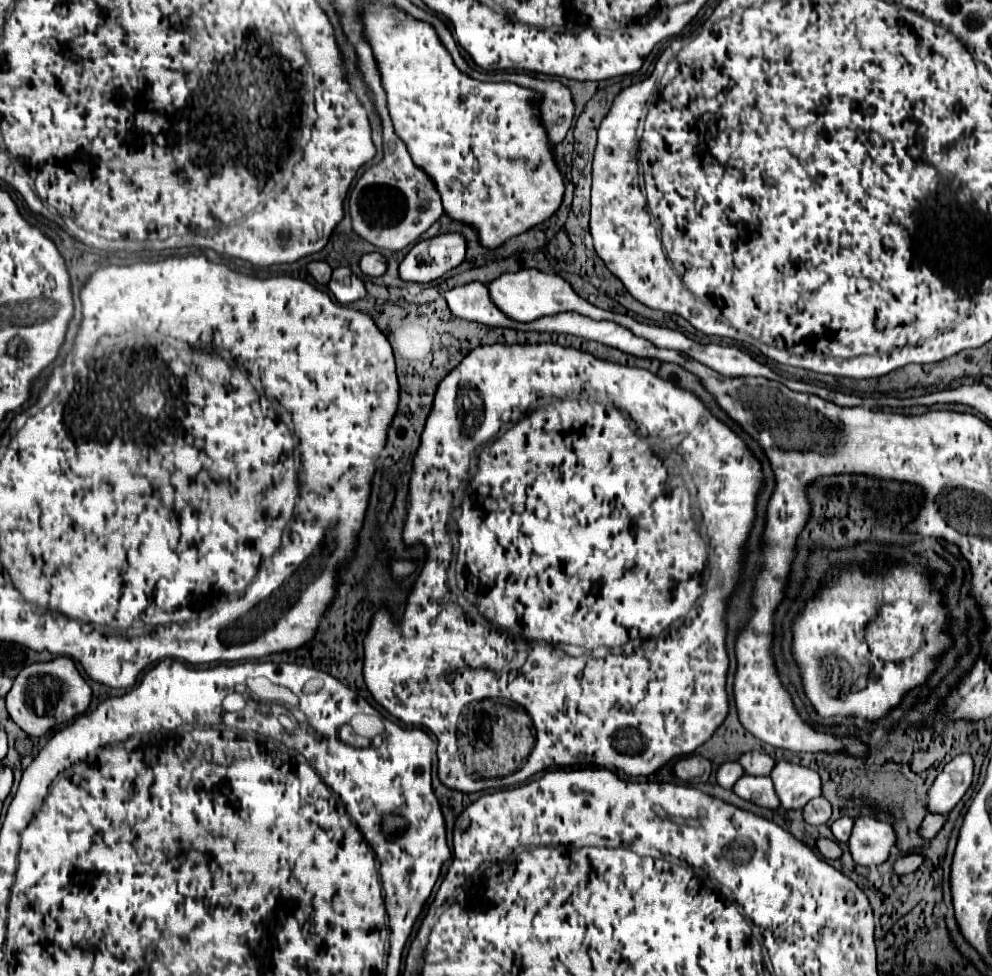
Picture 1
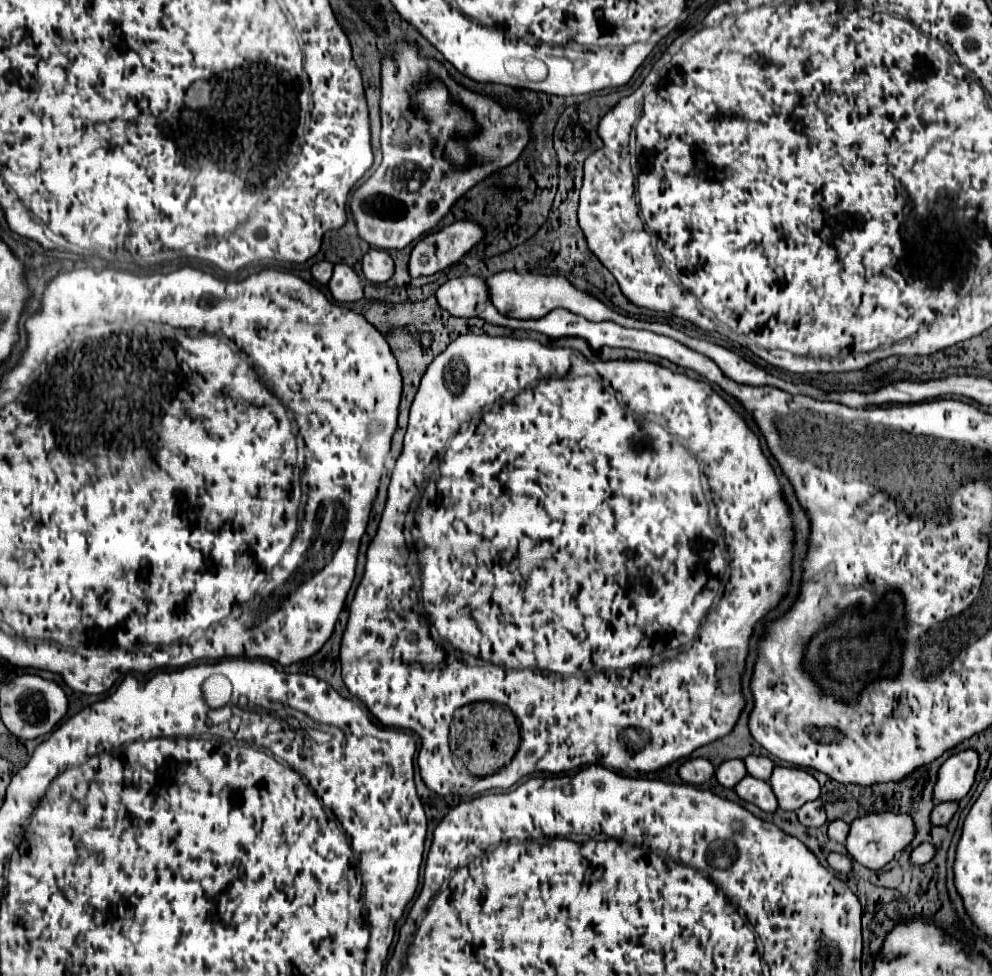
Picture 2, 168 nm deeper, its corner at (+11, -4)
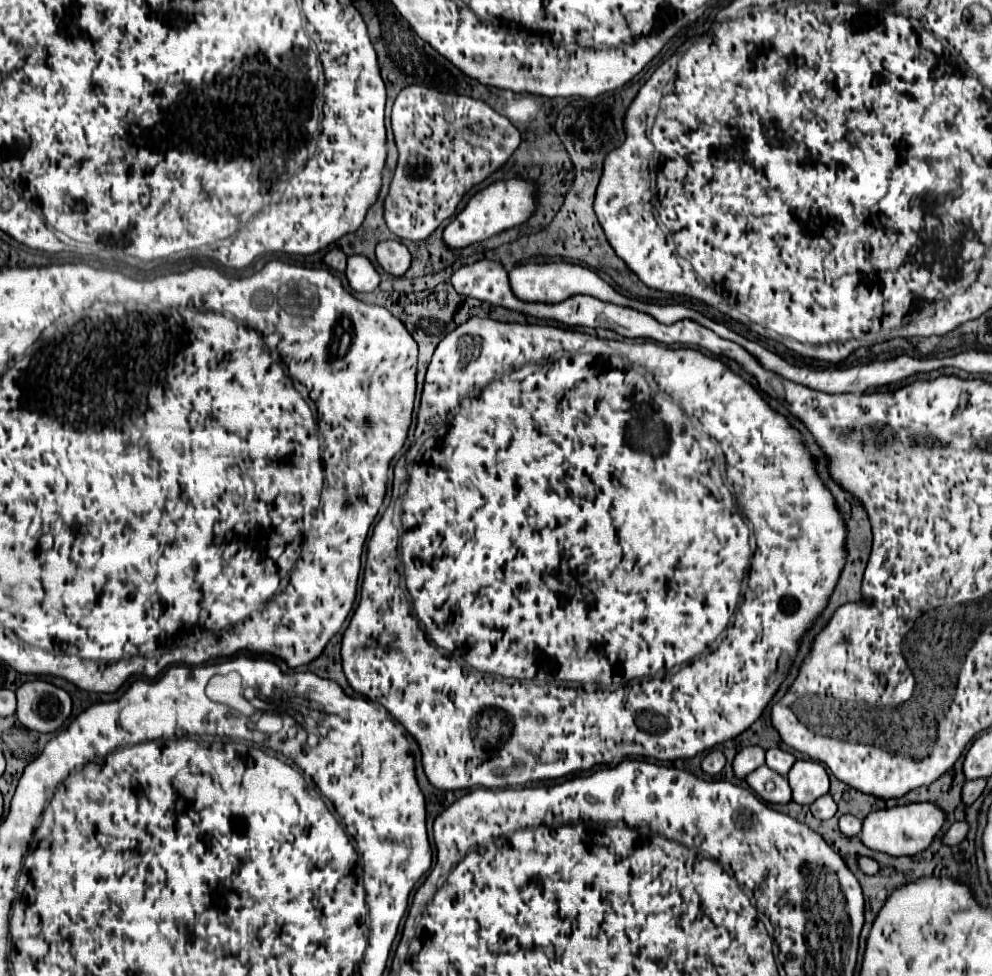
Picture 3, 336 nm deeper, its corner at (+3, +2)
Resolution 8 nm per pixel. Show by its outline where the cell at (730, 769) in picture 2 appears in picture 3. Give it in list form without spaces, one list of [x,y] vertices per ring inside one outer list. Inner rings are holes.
[[[747,746],[743,748],[735,760],[733,760],[733,772],[737,778],[745,778],[749,772],[765,764],[765,750],[759,746]]]

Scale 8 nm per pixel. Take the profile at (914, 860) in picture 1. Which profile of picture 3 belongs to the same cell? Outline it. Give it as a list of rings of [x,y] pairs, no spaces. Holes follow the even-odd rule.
[[[955,822],[955,824],[943,834],[941,842],[943,842],[945,846],[957,846],[957,844],[967,836],[967,830],[969,830],[969,826],[967,826],[965,822]]]

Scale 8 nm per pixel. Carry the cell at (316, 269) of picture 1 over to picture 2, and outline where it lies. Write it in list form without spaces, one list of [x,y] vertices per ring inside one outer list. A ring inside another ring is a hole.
[[[323,260],[323,262],[319,262],[319,264],[315,264],[315,266],[311,268],[311,274],[313,274],[313,278],[315,278],[317,282],[327,284],[327,282],[331,280],[331,274],[333,274],[333,264],[327,262],[327,260]]]

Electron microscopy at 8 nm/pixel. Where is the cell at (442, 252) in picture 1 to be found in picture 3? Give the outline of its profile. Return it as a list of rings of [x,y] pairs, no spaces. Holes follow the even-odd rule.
[[[501,180],[501,182],[487,186],[485,190],[477,192],[467,202],[467,206],[455,216],[455,220],[445,228],[443,244],[451,250],[465,248],[469,244],[487,240],[507,228],[523,224],[535,212],[535,206],[537,206],[535,188],[537,188],[535,184],[527,184],[525,180]]]

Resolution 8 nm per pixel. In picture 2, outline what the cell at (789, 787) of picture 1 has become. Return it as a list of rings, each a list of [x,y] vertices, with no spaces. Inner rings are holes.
[[[775,766],[771,788],[781,810],[799,810],[805,802],[817,800],[821,794],[819,782],[809,772],[793,766]]]

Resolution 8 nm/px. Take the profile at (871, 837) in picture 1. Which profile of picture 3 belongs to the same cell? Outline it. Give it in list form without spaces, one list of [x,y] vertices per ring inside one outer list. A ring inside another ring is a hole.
[[[929,802],[875,810],[863,820],[861,842],[871,850],[885,852],[889,856],[913,856],[923,852],[933,842],[933,838],[939,834],[943,826],[943,820],[945,820],[943,810]]]

